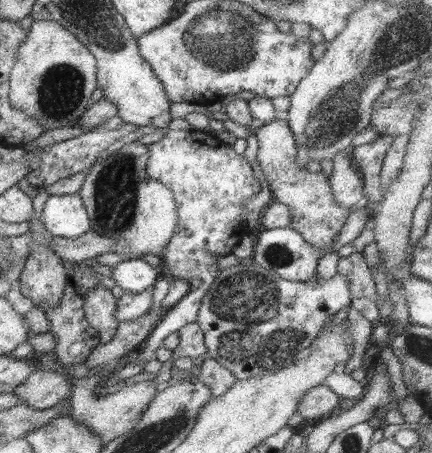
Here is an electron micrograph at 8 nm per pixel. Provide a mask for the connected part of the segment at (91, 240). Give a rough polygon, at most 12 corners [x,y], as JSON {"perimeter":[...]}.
{"perimeter":[[89,230],[54,236],[54,254],[68,264],[112,253],[115,237]]}

